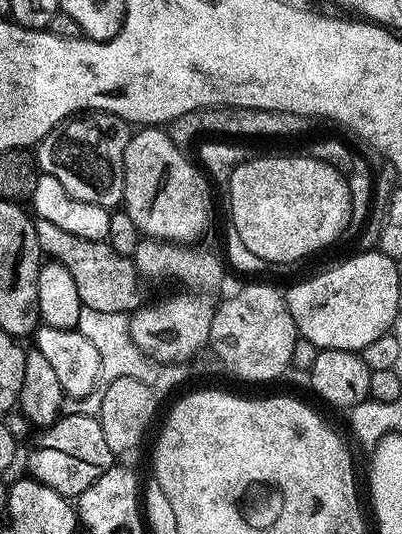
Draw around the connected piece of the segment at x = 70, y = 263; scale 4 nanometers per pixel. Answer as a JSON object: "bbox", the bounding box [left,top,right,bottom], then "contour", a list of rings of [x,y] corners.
{"bbox":[35,218,141,313],"contour":[[[36,218],[35,228],[40,252],[54,262],[65,265],[65,269],[73,273],[77,297],[81,297],[84,307],[97,309],[97,313],[131,313],[140,306],[141,276],[128,256],[117,253],[104,240],[65,233],[65,229],[61,229],[61,225],[53,225],[53,221]]]}

